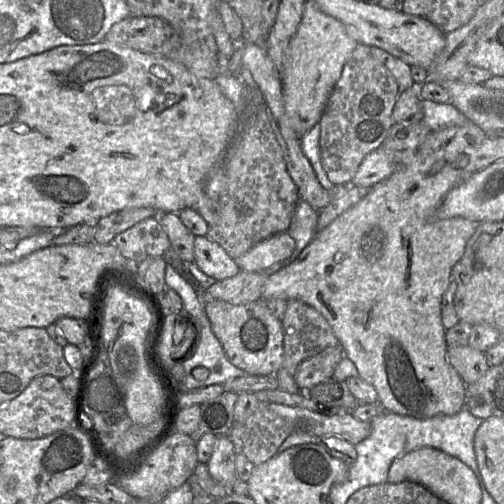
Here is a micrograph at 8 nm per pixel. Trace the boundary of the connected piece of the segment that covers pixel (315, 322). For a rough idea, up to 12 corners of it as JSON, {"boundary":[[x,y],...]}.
{"boundary":[[291,299],[282,319],[278,388],[299,394],[298,365],[340,346],[327,320]]}

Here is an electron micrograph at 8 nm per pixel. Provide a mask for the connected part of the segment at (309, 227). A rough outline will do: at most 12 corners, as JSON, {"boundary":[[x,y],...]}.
{"boundary":[[298,199],[287,231],[295,260],[317,234],[318,212]]}

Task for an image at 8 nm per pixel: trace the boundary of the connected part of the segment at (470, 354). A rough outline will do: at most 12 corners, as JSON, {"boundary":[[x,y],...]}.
{"boundary":[[448,347],[447,360],[466,385],[489,368],[485,352]]}

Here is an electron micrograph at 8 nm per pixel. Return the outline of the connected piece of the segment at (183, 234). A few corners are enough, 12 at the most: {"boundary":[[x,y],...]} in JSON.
{"boundary":[[173,213],[157,218],[177,255],[194,262],[195,236]]}

